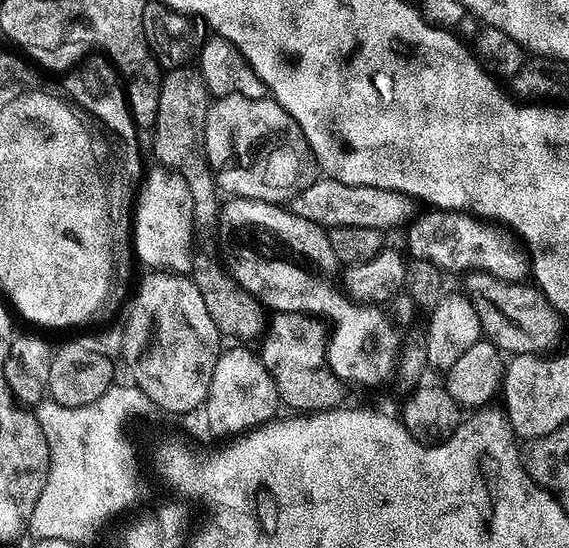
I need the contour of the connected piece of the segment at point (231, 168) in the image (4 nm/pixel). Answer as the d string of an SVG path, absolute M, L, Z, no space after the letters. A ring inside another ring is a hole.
M241 95L213 98L206 113L206 157L216 176L217 188L225 196L237 199L257 199L267 203L287 204L316 182L318 168L310 145L294 117L271 97L255 99Z

